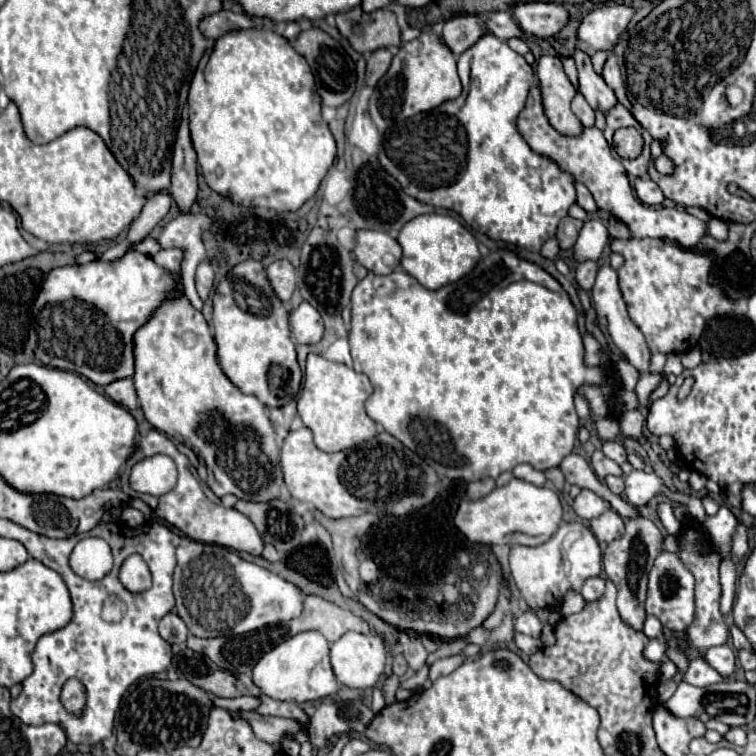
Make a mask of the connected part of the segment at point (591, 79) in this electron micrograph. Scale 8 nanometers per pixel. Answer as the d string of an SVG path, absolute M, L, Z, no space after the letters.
M577 49L573 53L573 59L575 59L577 71L579 71L579 93L583 93L583 97L587 99L587 103L593 109L607 113L617 103L613 89L605 83L605 79L599 73L595 73L595 69L591 65L591 57L587 53Z

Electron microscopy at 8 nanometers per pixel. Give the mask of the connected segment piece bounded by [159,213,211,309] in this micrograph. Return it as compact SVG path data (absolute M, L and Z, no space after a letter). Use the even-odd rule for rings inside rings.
M179 213L175 219L171 219L161 235L159 243L163 249L167 247L181 247L185 249L185 259L181 265L183 271L183 285L185 293L195 309L203 307L203 299L197 295L195 289L195 269L203 261L203 241L201 233L211 225L211 221L205 215L193 215L193 213Z

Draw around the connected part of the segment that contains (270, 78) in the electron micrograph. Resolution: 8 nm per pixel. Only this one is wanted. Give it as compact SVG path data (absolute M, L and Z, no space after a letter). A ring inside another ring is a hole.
M231 29L221 35L203 73L194 73L189 89L191 139L205 183L235 203L297 211L319 189L321 179L335 161L335 139L321 117L321 97L305 57L291 43L267 29Z

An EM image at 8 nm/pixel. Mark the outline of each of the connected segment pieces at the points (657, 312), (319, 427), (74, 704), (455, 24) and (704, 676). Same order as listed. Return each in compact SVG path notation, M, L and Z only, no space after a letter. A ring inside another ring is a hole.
M611 239L609 249L613 253L623 255L625 263L617 269L619 275L619 287L623 293L623 299L627 303L629 315L635 325L641 325L641 333L647 339L647 345L651 353L685 353L693 349L705 329L705 323L717 315L727 315L733 311L735 301L725 295L725 291L719 285L711 285L707 281L713 257L703 251L683 249L677 243L663 241L663 239Z
M309 353L305 383L297 399L297 411L303 423L313 431L315 445L325 453L357 447L377 435L375 421L365 413L365 401L373 393L369 379L347 365L327 361L321 355Z
M69 679L63 687L61 693L61 701L65 705L65 709L69 709L71 713L81 713L83 705L85 705L85 689L77 679Z
M463 15L463 17L453 17L445 21L441 39L451 49L453 55L461 55L483 33L485 33L485 27L481 25L481 19L477 15Z
M697 657L689 663L689 669L683 677L685 681L689 681L691 685L697 687L705 687L705 685L713 685L713 683L721 683L723 677L705 661L705 657Z

